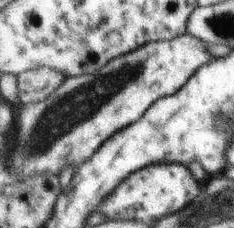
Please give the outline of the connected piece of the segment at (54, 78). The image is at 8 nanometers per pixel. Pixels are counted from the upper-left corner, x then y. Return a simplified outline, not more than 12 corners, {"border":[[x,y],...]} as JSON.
{"border":[[38,67],[19,74],[22,106],[45,101],[67,76]]}

